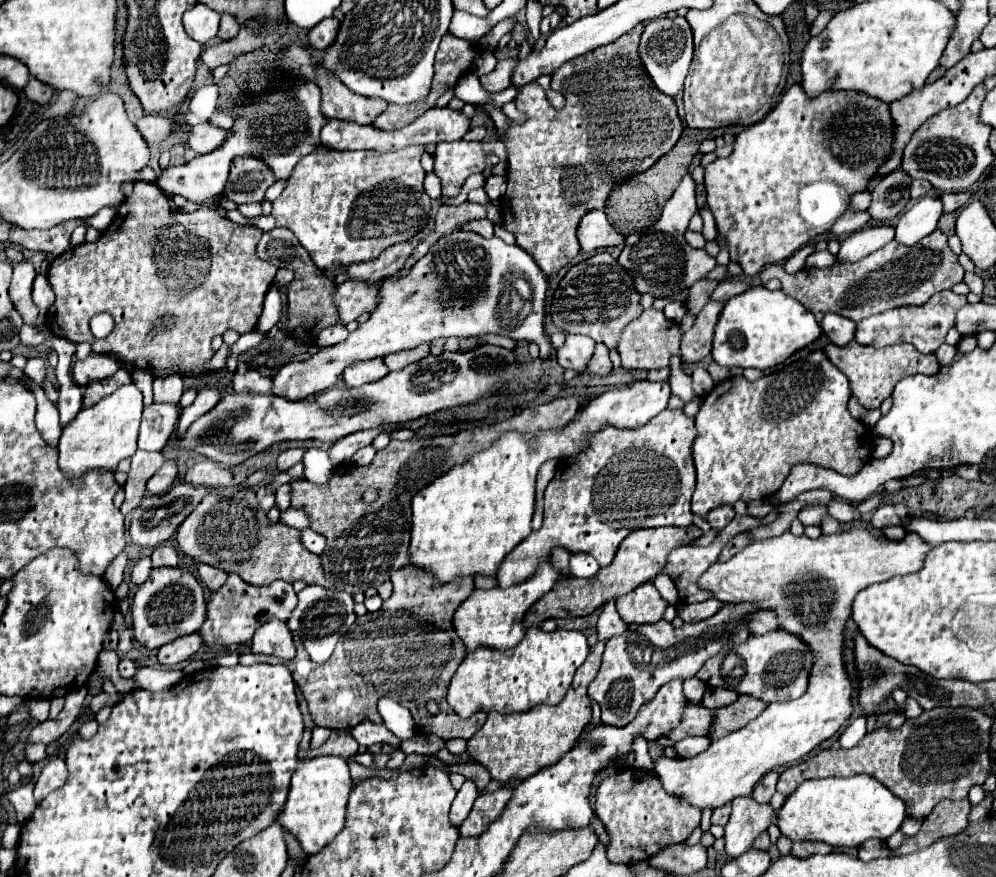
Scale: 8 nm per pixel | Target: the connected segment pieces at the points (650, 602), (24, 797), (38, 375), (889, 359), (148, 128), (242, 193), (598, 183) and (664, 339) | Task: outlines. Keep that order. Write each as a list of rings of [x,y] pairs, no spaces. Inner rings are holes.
[[[646,582],[636,590],[618,596],[616,606],[626,624],[654,624],[664,616],[668,602],[660,596],[654,582]]]
[[[30,780],[28,784],[22,784],[22,786],[18,786],[18,788],[4,794],[4,798],[14,804],[20,824],[26,822],[30,818],[30,814],[34,812],[34,808],[36,808],[36,800],[32,796],[32,790],[34,790],[34,782]]]
[[[40,356],[28,358],[26,368],[24,368],[24,374],[26,374],[28,378],[32,378],[36,384],[42,386],[42,380],[44,380],[44,376],[46,376],[46,358],[40,358]]]
[[[852,340],[844,348],[834,346],[834,344],[826,344],[824,352],[830,358],[830,362],[848,376],[852,394],[866,408],[878,408],[882,404],[882,400],[886,400],[892,394],[894,386],[902,378],[906,378],[910,374],[930,374],[932,376],[940,370],[934,354],[922,354],[910,344],[894,344],[894,346],[874,348],[874,346],[864,346],[864,344],[858,344],[856,340]]]
[[[156,114],[156,116],[140,118],[136,122],[136,126],[138,126],[138,130],[142,132],[142,136],[144,136],[144,140],[148,144],[156,144],[156,142],[162,142],[162,140],[166,140],[170,136],[174,122],[164,114],[162,116]]]
[[[240,156],[232,162],[224,194],[236,204],[262,202],[266,188],[272,186],[274,180],[274,174],[268,166],[264,166],[262,160],[252,156]]]
[[[644,24],[634,26],[616,42],[600,46],[560,66],[552,74],[552,88],[566,96],[566,106],[562,110],[554,110],[548,104],[546,94],[538,82],[522,86],[516,100],[516,108],[526,114],[526,122],[508,120],[508,128],[504,132],[498,132],[498,140],[504,142],[508,152],[508,190],[500,198],[504,226],[516,236],[516,244],[528,254],[532,254],[532,258],[536,258],[536,264],[546,276],[556,274],[580,252],[580,244],[576,242],[580,218],[588,210],[602,210],[614,184],[648,170],[660,156],[672,150],[684,130],[674,100],[670,96],[660,94],[660,90],[652,86],[652,80],[648,78],[640,62],[638,40],[642,30]],[[596,124],[656,126],[656,130],[636,130],[636,134],[608,134],[608,130],[596,130]]]
[[[654,308],[644,310],[640,314],[640,318],[632,320],[624,328],[624,334],[620,334],[618,354],[622,358],[622,368],[624,370],[658,370],[658,368],[666,368],[670,356],[680,352],[680,338],[682,338],[682,332],[678,330],[678,324],[670,322],[664,316],[662,310],[654,310]]]

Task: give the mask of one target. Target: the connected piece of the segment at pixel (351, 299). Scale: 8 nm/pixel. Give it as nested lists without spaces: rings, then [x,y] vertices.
[[[346,280],[338,284],[332,292],[332,300],[338,312],[340,324],[348,324],[356,320],[362,312],[372,312],[378,304],[376,282],[364,284],[360,280]]]

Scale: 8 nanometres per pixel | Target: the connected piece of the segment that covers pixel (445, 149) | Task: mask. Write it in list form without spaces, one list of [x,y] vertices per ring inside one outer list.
[[[440,142],[434,152],[434,172],[442,180],[442,196],[456,197],[464,180],[486,168],[486,152],[482,142]]]

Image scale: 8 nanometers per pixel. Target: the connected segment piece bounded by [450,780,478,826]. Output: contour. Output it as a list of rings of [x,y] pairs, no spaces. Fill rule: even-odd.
[[[466,780],[464,786],[458,790],[454,802],[452,802],[452,808],[450,808],[450,820],[454,826],[460,826],[462,820],[468,816],[474,800],[478,796],[478,788],[472,780]]]

